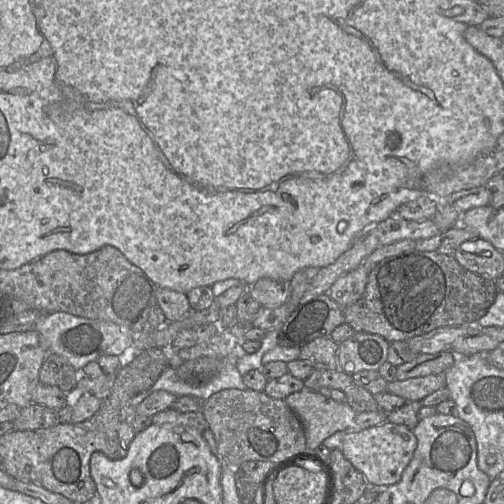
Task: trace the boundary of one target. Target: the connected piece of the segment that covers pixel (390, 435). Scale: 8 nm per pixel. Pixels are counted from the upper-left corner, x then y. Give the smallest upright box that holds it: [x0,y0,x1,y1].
[341,420,417,488]

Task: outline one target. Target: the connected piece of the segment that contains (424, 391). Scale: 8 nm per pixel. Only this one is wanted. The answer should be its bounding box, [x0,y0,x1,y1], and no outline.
[388,374,445,402]

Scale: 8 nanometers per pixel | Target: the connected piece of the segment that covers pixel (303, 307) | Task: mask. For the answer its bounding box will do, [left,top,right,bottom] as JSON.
[279,294,345,348]

